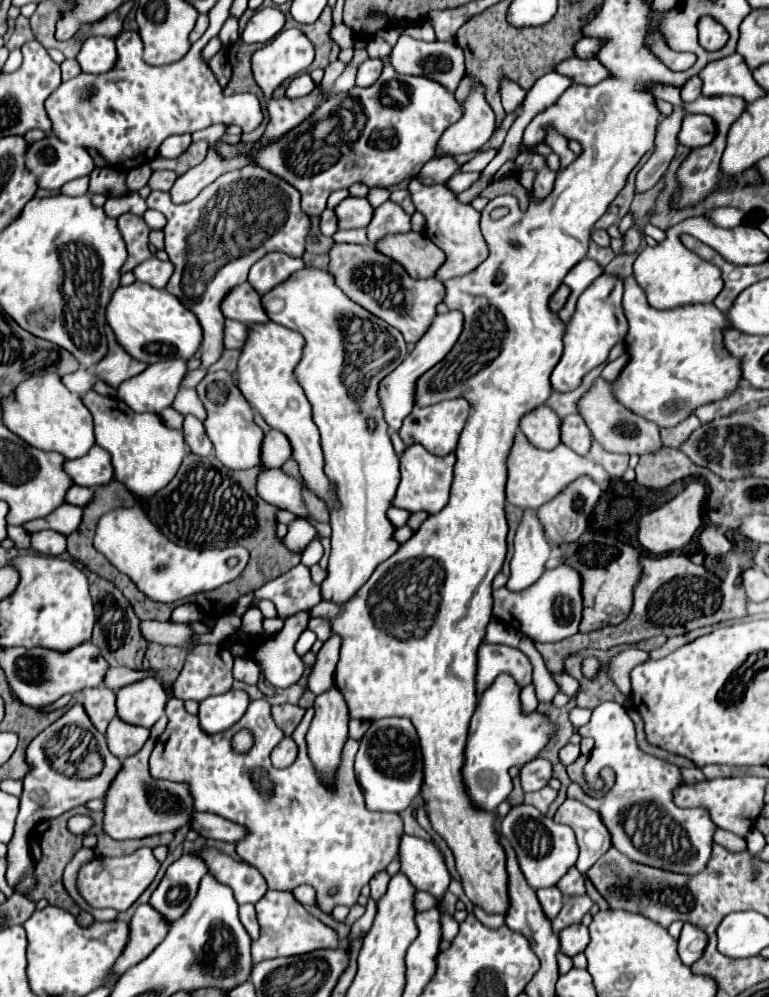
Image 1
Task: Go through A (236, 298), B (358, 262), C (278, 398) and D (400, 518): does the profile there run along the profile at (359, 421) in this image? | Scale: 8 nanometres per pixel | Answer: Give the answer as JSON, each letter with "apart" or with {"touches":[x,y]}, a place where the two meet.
{"A":{"touches":[264,308]},"B":{"touches":[366,308]},"C":{"touches":[310,408]},"D":{"touches":[389,518]}}

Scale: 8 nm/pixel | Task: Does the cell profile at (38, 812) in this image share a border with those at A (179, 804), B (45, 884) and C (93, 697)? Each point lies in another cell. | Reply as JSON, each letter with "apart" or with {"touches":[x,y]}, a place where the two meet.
{"A":{"touches":[113,779]},"B":{"touches":[38,823]},"C":{"touches":[89,719]}}

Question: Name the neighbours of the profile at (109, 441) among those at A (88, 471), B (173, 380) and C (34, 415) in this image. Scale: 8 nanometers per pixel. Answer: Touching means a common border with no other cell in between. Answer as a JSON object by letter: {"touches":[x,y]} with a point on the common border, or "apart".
{"A":{"touches":[110,458]},"B":{"touches":[134,410]},"C":{"touches":[91,416]}}

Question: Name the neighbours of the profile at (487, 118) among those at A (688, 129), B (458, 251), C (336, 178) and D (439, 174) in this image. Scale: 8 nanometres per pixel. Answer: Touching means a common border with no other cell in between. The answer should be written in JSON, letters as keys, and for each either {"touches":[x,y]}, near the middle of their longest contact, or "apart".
{"A":"apart","B":"apart","C":{"touches":[447,128]},"D":{"touches":[445,156]}}

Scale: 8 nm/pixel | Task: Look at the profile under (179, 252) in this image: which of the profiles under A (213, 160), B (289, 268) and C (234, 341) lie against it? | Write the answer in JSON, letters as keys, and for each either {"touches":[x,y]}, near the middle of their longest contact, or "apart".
{"A":{"touches":[208,184]},"B":{"touches":[266,254]},"C":{"touches":[223,334]}}

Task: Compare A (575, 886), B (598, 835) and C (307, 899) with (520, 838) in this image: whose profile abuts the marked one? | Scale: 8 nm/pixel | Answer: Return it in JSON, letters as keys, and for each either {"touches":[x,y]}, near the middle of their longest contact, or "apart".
{"A":{"touches":[565,873]},"B":{"touches":[574,835]},"C":"apart"}

